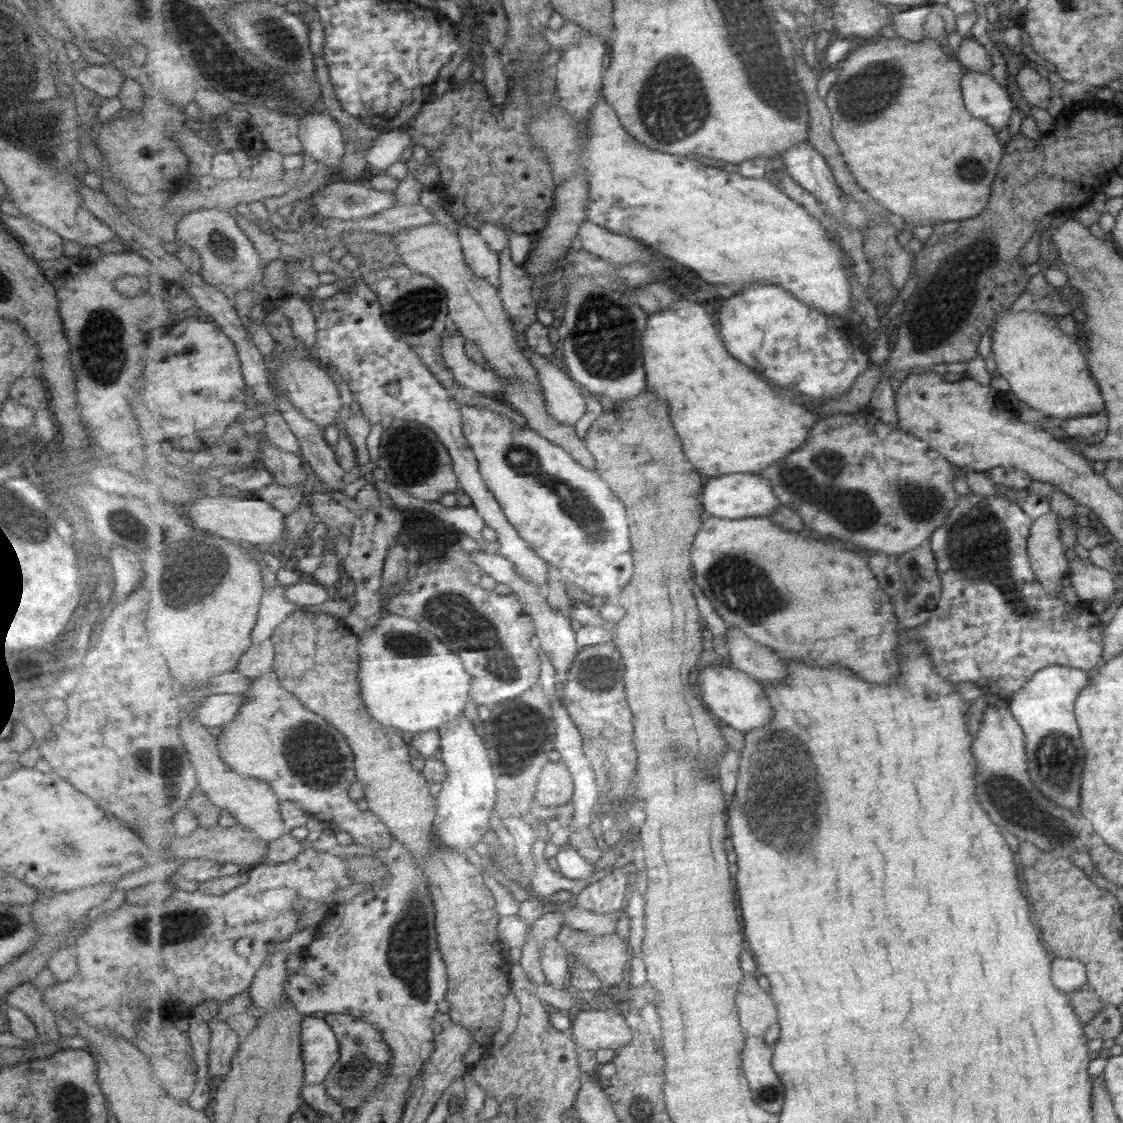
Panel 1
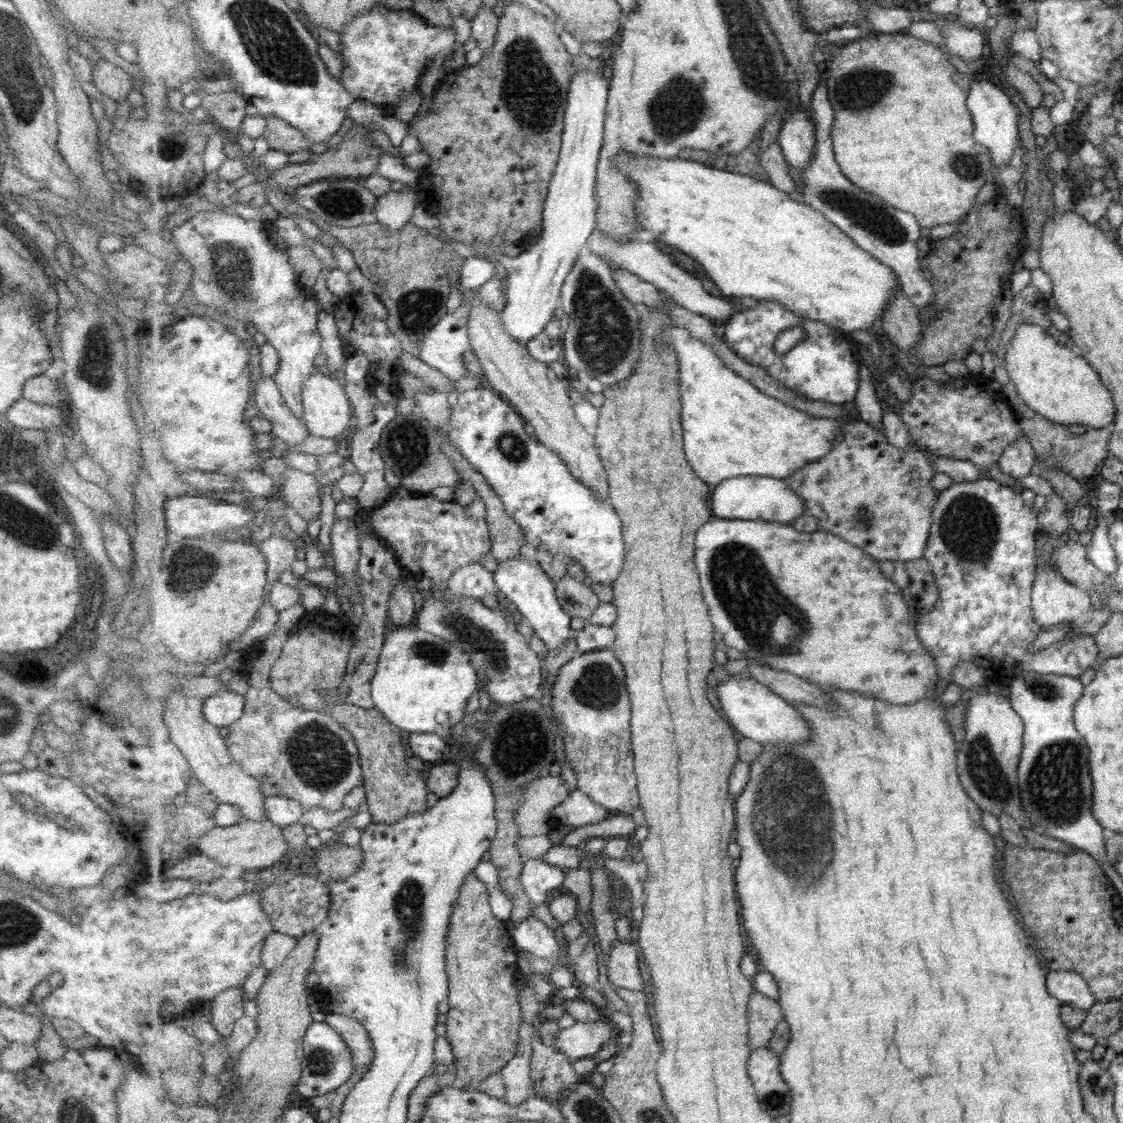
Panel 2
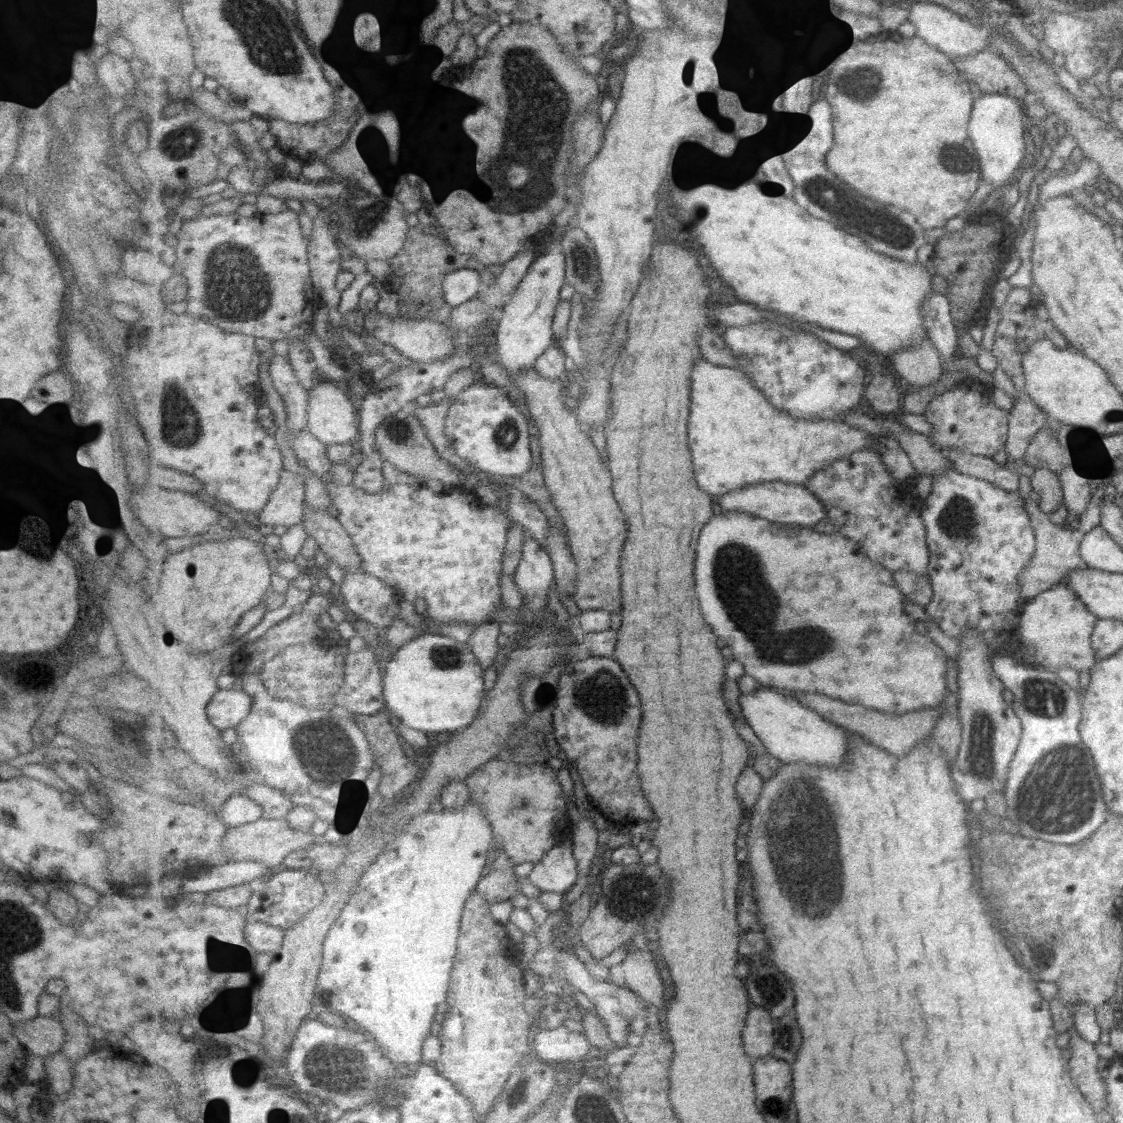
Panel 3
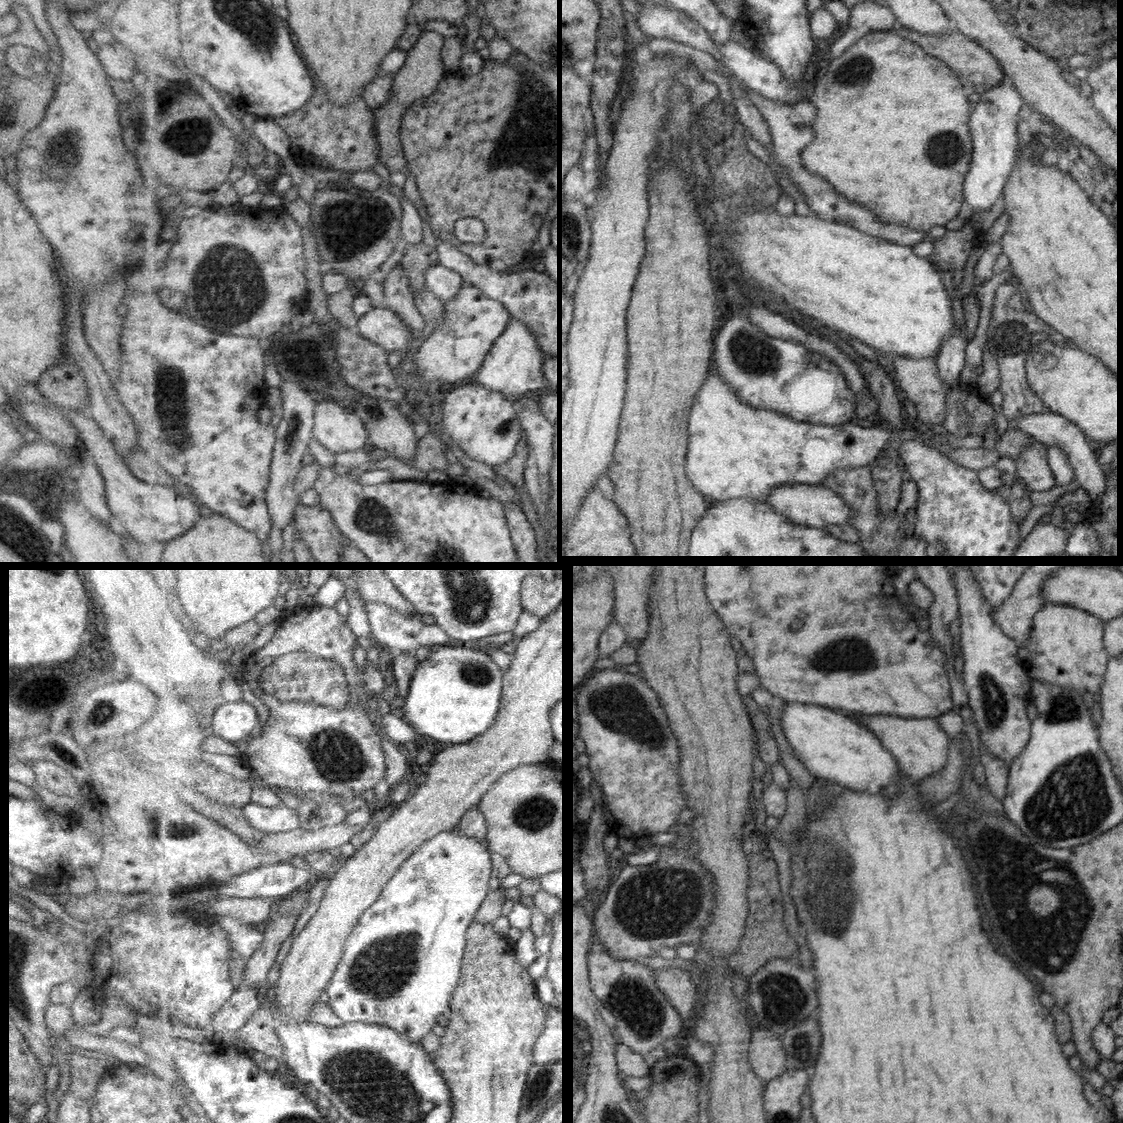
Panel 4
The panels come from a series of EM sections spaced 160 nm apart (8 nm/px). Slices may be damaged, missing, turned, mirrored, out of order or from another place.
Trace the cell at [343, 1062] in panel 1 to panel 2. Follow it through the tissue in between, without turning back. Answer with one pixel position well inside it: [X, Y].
[357, 1035]

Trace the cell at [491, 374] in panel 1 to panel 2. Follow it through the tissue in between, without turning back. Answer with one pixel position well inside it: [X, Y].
[445, 349]

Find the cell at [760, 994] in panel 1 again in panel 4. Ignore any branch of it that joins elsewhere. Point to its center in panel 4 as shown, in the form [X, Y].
[768, 1056]

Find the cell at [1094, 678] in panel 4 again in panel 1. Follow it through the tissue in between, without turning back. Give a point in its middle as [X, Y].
[1049, 559]

